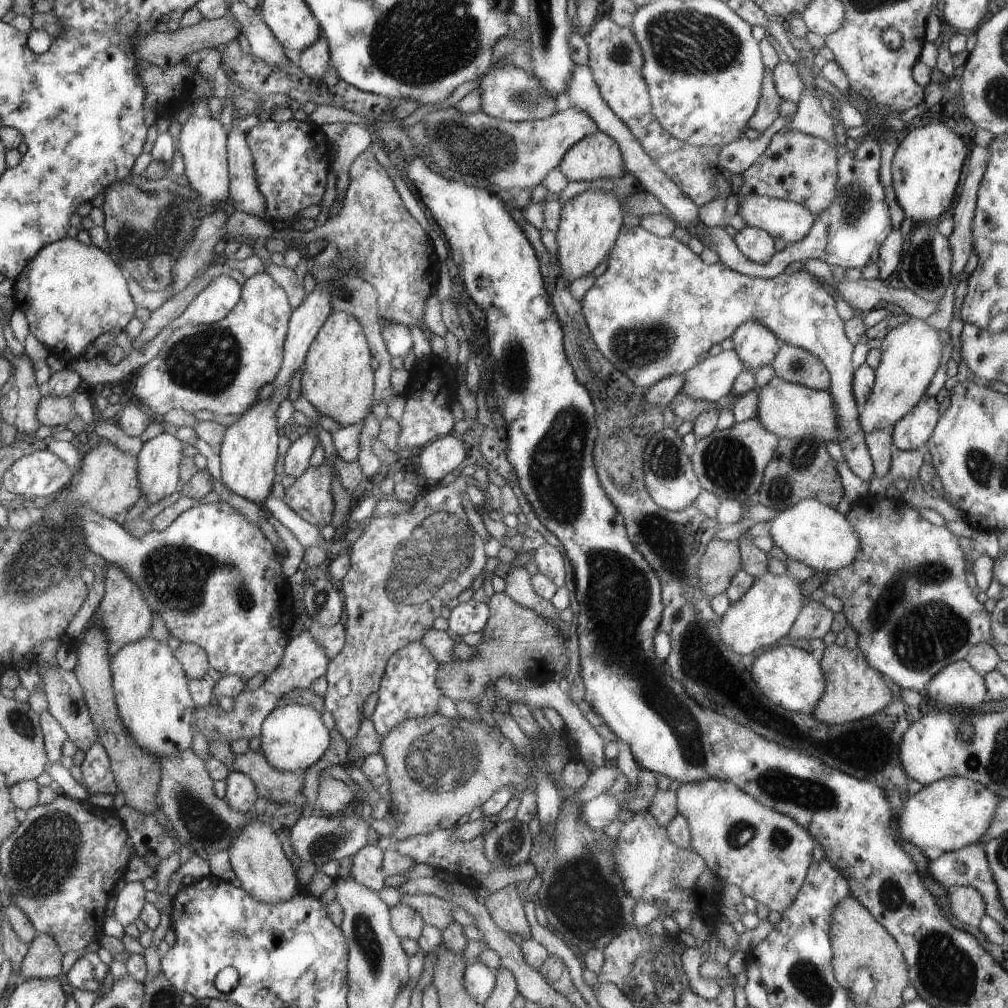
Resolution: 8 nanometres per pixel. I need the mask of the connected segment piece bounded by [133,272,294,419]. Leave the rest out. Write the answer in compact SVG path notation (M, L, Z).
M274 274L254 275L242 287L242 300L221 321L211 325L182 325L169 334L160 352L138 370L133 399L140 402L154 419L161 419L172 408L182 408L188 413L208 410L222 419L242 415L257 404L262 386L272 384L282 370L285 338L293 312L294 302L290 302L286 286L282 286Z

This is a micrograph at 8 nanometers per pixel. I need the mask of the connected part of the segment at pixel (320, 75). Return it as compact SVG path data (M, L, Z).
M322 35L312 46L301 53L298 66L312 81L322 83L325 80L327 71L331 67L331 60L329 44L322 38Z

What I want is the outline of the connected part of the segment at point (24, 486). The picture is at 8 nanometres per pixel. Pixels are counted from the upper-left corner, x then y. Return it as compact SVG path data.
M39 446L28 456L18 459L3 475L3 486L29 501L56 496L74 482L73 466L62 462L48 448Z

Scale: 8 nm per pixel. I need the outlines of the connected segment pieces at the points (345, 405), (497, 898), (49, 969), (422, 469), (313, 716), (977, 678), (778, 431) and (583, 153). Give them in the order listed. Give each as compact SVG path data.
M334 309L306 353L301 394L318 414L330 416L339 427L358 424L370 414L375 393L370 368L372 348L368 348L368 343L361 322L354 315Z
M509 884L503 889L490 893L484 900L492 920L498 928L508 934L520 934L530 939L530 925L523 910L523 903L519 899L516 885Z
M38 933L28 946L19 969L20 980L59 978L63 954L56 941L50 935Z
M446 435L432 441L419 452L417 470L425 486L438 484L448 472L460 467L466 448L459 435Z
M299 703L277 706L266 717L261 728L260 750L268 764L285 773L304 772L316 764L330 746L330 730L324 726L322 714L313 707L300 706Z
M965 661L950 663L926 686L923 694L932 700L940 700L946 708L970 709L973 712L988 701L984 675L977 673Z
M773 377L758 390L757 415L764 429L772 434L789 439L810 435L820 441L837 441L837 416L828 391L817 391L799 384Z
M597 131L577 142L558 166L571 181L612 180L617 182L624 171L618 143L610 135Z

